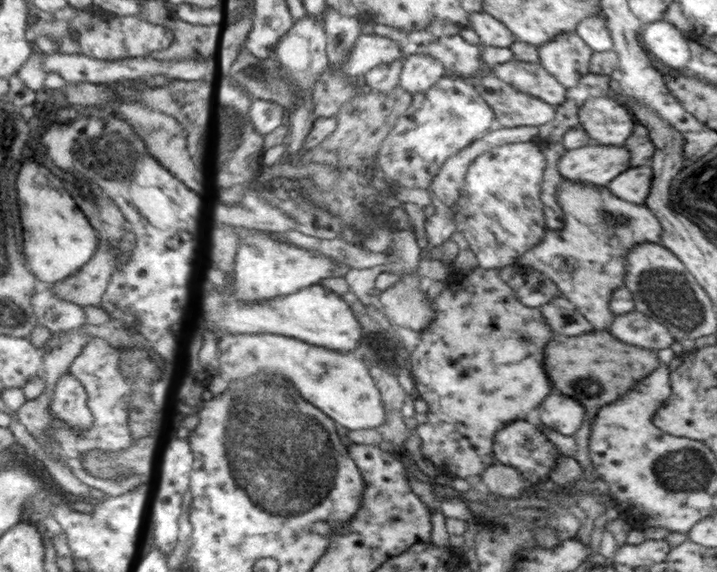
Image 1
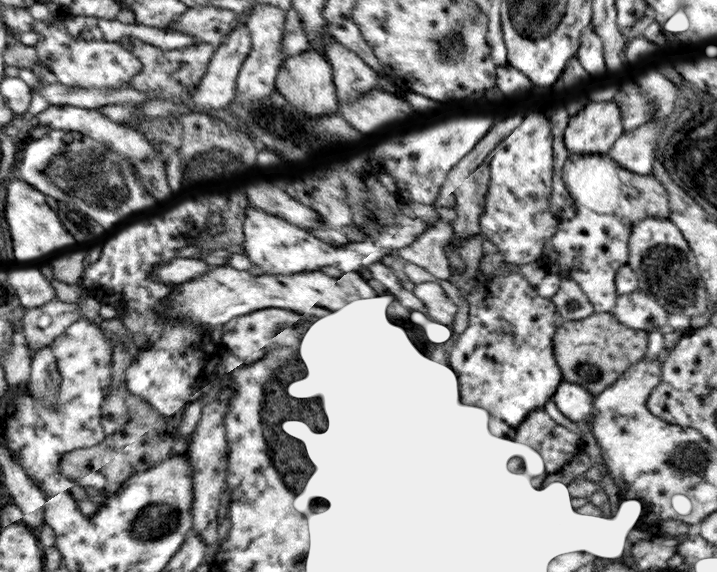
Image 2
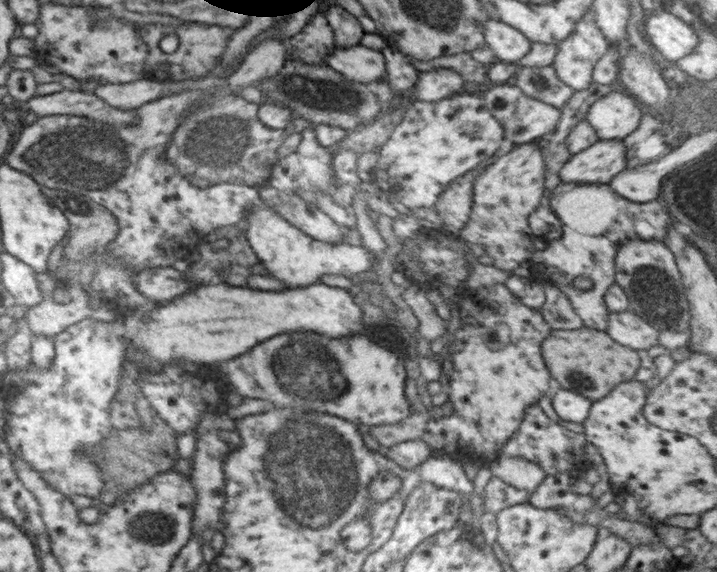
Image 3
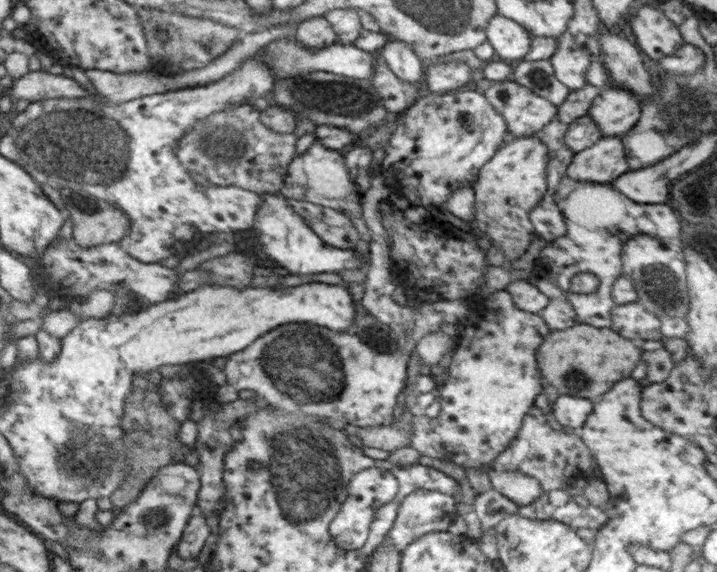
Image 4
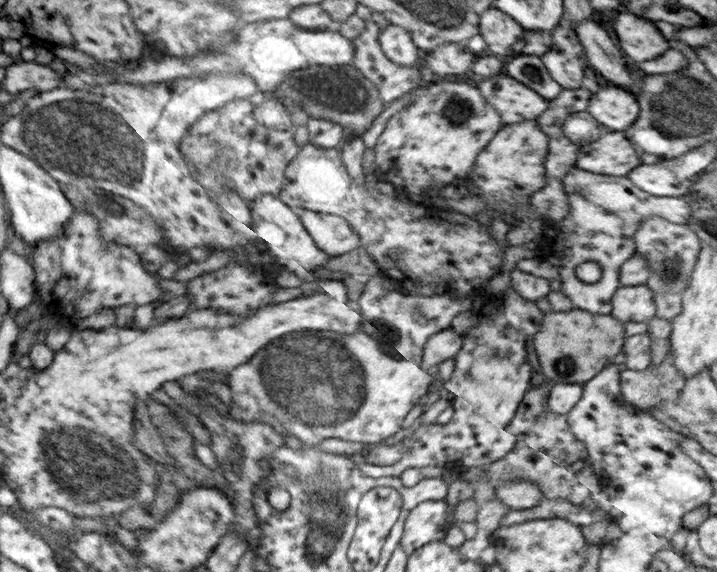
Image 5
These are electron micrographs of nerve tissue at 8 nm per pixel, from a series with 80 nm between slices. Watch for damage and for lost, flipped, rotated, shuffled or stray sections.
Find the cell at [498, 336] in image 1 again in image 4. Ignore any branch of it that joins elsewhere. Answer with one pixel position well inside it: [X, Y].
[491, 384]

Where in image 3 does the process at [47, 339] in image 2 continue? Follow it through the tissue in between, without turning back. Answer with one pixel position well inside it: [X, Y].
[46, 318]

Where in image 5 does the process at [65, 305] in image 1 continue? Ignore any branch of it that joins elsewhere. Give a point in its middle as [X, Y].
[17, 284]

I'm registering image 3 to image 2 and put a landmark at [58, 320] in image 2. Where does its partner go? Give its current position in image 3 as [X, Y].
[56, 321]

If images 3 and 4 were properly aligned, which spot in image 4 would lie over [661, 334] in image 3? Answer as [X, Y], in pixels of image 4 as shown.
[665, 328]

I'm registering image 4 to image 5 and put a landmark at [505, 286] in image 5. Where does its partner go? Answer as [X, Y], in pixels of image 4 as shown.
[502, 299]

